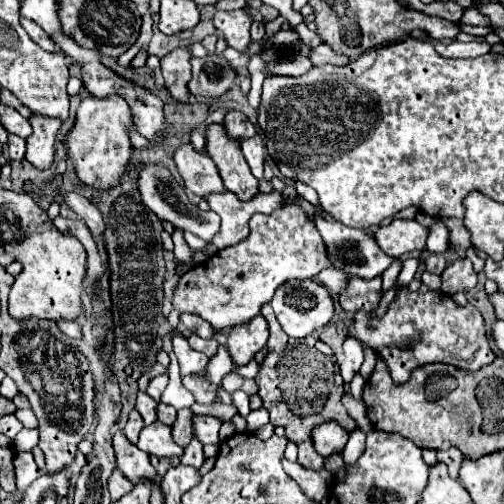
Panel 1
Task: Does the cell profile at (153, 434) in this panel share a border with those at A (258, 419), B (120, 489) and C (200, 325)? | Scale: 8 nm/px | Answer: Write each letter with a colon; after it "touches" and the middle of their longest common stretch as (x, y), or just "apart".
A: apart
B: apart
C: apart

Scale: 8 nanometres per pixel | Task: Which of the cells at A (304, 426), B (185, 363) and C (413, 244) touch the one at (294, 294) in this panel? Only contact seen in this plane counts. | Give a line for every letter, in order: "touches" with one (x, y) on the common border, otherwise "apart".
A: touches (282, 327)
B: apart
C: apart

